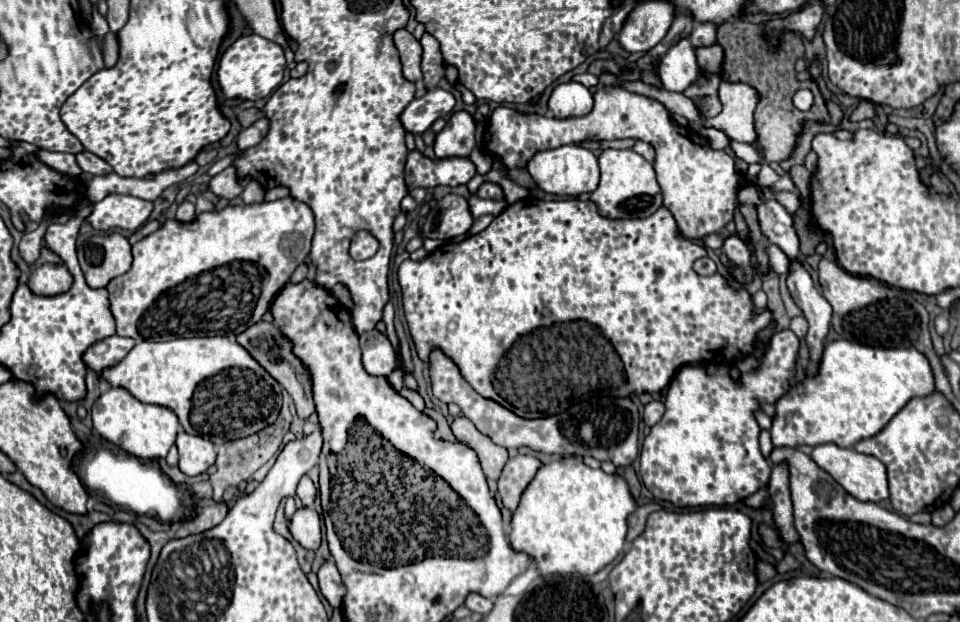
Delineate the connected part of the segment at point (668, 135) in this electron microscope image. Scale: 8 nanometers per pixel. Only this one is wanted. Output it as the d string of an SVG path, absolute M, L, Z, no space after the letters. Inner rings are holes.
M598 86L592 112L578 118L560 120L498 106L488 118L486 132L490 134L490 140L484 142L482 148L492 158L500 160L504 168L526 168L536 152L584 140L634 138L652 144L656 150L654 170L664 194L664 206L672 210L680 232L690 240L704 238L724 228L724 224L734 218L734 208L738 206L736 192L740 188L740 176L734 170L734 160L722 150L712 150L696 132L674 124L660 102L620 86Z

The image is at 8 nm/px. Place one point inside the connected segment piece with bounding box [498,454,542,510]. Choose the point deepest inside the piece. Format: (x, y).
(518, 472)

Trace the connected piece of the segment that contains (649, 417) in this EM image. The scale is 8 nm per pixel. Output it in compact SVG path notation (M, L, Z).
M652 400L650 404L644 406L644 416L642 416L642 420L644 420L646 426L654 426L662 416L664 416L664 403L662 401Z

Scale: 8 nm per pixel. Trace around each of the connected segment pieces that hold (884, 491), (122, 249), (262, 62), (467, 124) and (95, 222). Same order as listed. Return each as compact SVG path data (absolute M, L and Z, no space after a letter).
M820 444L814 446L814 450L810 452L812 460L826 470L848 494L852 494L858 500L864 502L880 502L888 498L888 480L886 480L886 468L884 464L876 458L876 456L868 456L868 454L860 454L854 448L842 448L838 444Z
M94 234L78 248L78 260L90 288L104 288L112 278L122 276L130 264L130 242L114 234Z
M258 34L240 36L234 44L230 44L218 62L218 84L226 98L242 98L242 100L260 100L270 96L282 82L286 68L284 48L280 44L266 40Z
M458 110L450 114L444 130L436 134L434 152L436 158L450 158L450 156L470 156L476 146L476 122L466 110Z
M110 194L102 202L92 204L92 214L88 216L88 222L94 226L94 230L122 228L134 232L148 220L150 212L152 202L124 194Z

